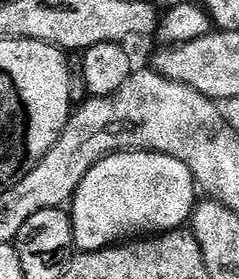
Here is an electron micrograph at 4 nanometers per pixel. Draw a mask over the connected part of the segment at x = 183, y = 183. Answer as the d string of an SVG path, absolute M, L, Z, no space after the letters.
M114 152L104 156L88 171L76 187L70 201L72 242L80 252L97 252L119 245L127 232L136 234L166 233L180 230L192 219L192 210L198 203L196 180L187 166L178 158L161 152Z

